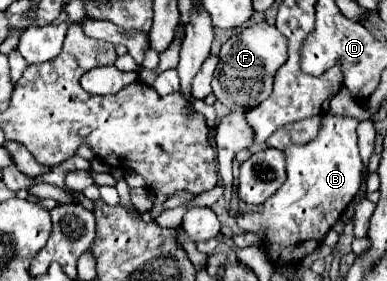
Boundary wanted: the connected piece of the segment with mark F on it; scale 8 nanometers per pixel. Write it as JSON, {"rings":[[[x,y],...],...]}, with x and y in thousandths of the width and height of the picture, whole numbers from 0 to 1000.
{"rings":[[[669,78],[643,100],[628,100],[618,107],[618,121],[592,135],[566,185],[566,228],[550,270],[550,335],[592,391],[638,399],[669,377],[685,349],[695,349],[695,335],[705,327],[711,256],[736,214],[742,214],[742,142],[711,93]]]}

